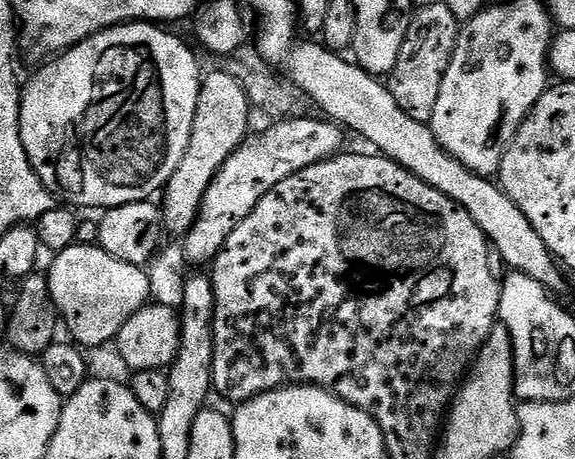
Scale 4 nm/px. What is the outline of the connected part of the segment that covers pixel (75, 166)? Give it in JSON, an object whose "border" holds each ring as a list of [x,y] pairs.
{"border":[[[126,22],[123,26],[113,26],[102,34],[93,34],[77,46],[66,50],[64,54],[54,57],[29,83],[24,83],[21,91],[21,139],[23,148],[46,188],[53,193],[54,199],[63,201],[70,207],[82,206],[85,210],[104,212],[132,202],[147,202],[160,195],[171,180],[183,152],[187,152],[187,140],[191,140],[191,124],[195,120],[195,108],[199,104],[203,70],[197,67],[197,58],[193,50],[181,38],[168,34],[168,29],[152,22]]]}

